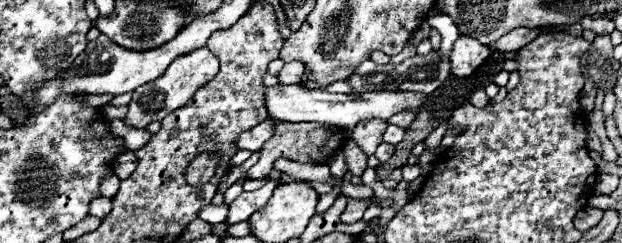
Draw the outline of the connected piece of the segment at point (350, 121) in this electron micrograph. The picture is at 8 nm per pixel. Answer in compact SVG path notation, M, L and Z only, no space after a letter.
M301 84L273 86L265 92L265 106L271 118L287 122L317 122L327 126L337 126L345 130L345 138L351 138L353 128L361 120L381 118L389 120L401 110L417 110L425 100L425 94L419 92L365 92L365 94L327 94L321 90L309 90Z

